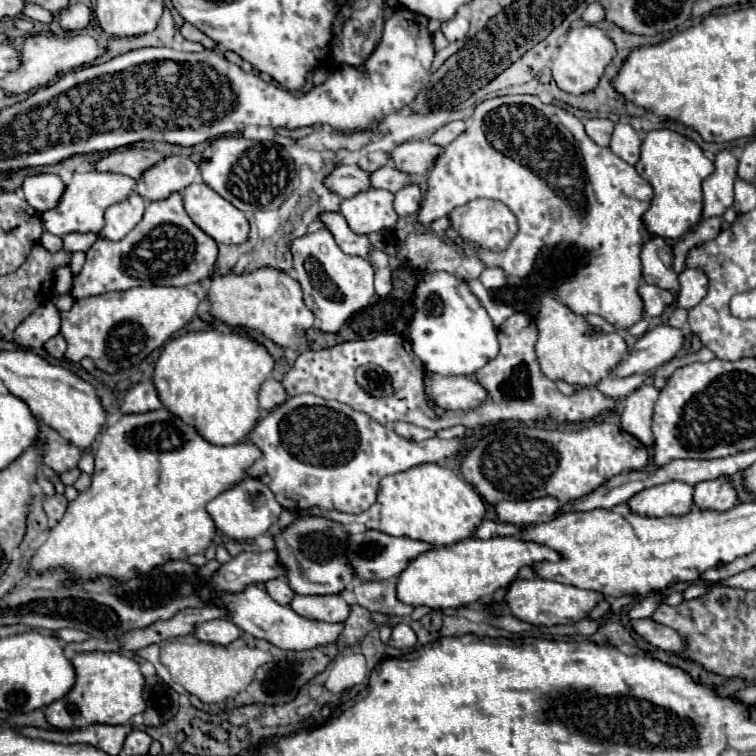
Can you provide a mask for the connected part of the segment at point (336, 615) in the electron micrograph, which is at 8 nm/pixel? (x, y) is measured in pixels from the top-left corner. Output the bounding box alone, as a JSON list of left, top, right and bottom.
[290,596,348,622]

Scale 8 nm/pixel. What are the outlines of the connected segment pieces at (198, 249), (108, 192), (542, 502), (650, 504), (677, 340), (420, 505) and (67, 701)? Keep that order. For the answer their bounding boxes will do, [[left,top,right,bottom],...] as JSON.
[[72,194,216,298],[40,172,136,236],[494,496,560,524],[628,482,694,516],[612,324,690,378],[356,464,484,546],[46,652,144,730]]

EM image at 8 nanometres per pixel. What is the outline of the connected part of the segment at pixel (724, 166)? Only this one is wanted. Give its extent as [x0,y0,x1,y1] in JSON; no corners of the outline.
[702,150,738,218]

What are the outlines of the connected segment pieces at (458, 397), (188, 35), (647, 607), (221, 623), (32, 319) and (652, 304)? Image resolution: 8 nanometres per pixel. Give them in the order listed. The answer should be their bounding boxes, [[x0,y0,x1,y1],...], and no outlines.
[[424,376,486,410],[180,22,216,48],[628,596,662,620],[192,618,240,644],[14,304,60,352],[638,282,674,318]]

